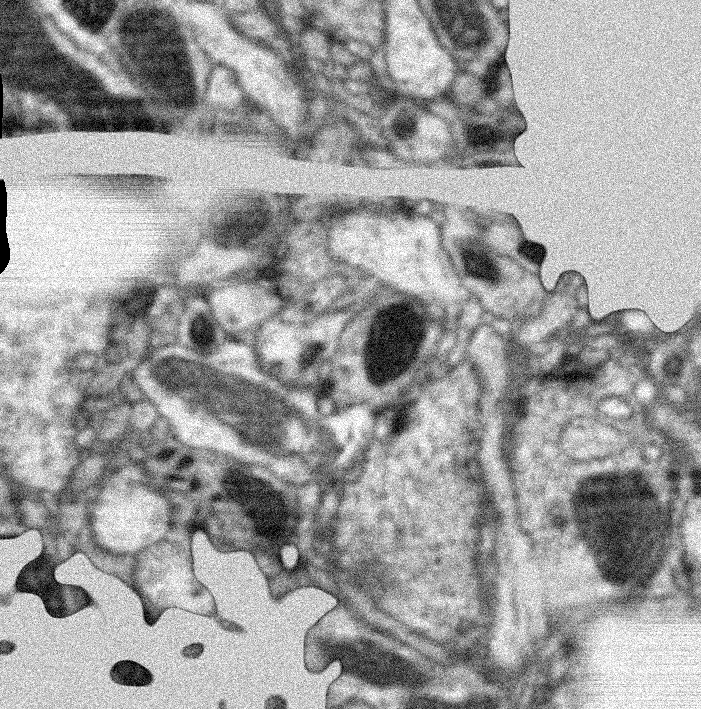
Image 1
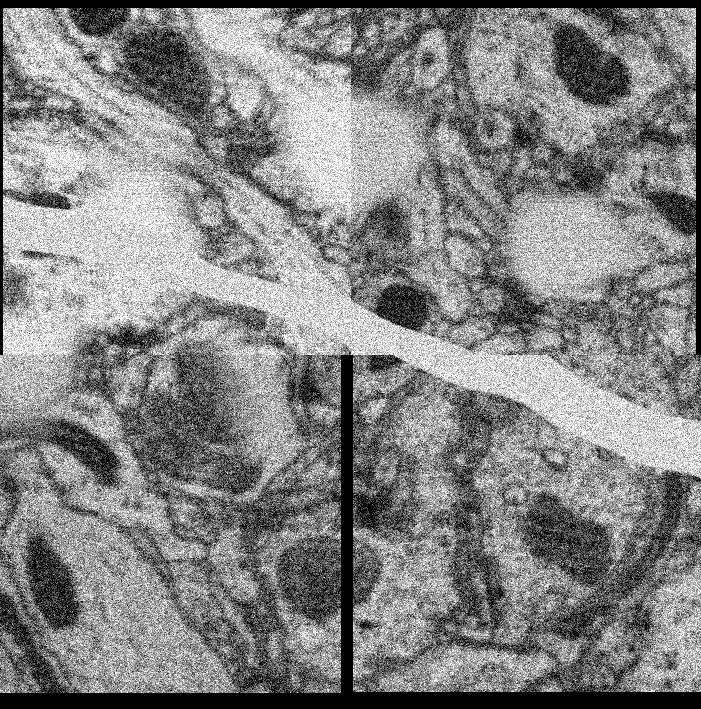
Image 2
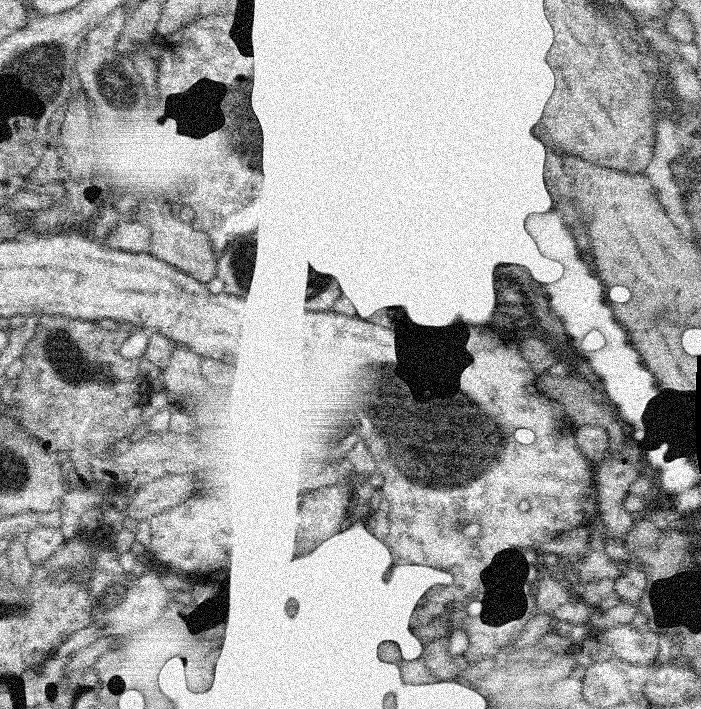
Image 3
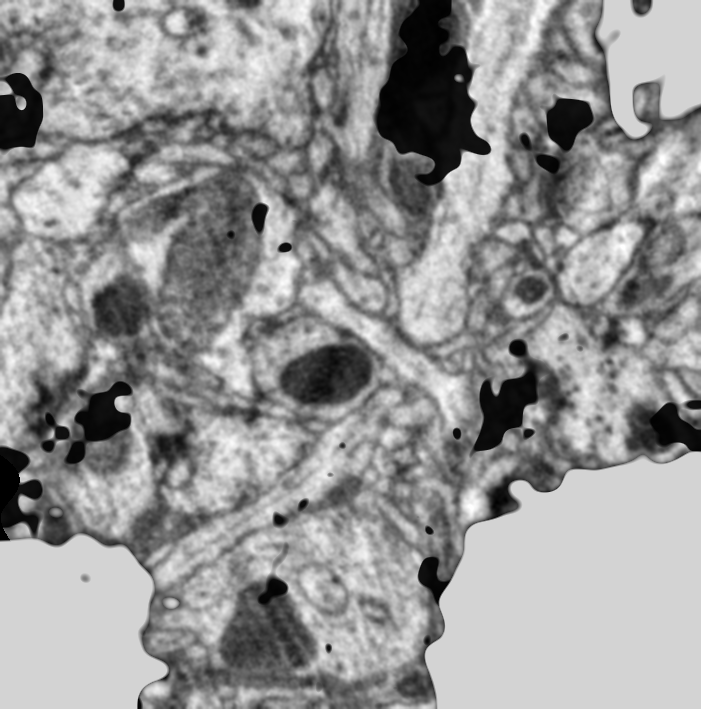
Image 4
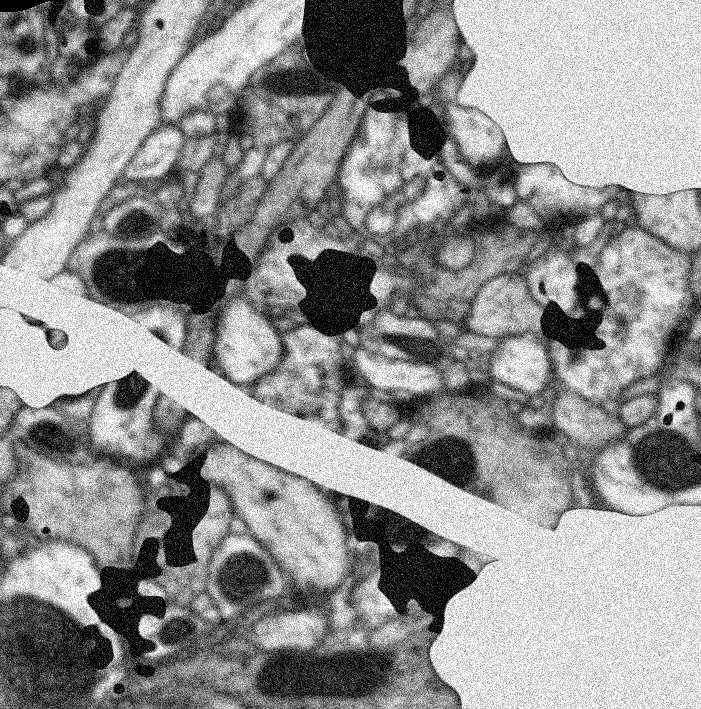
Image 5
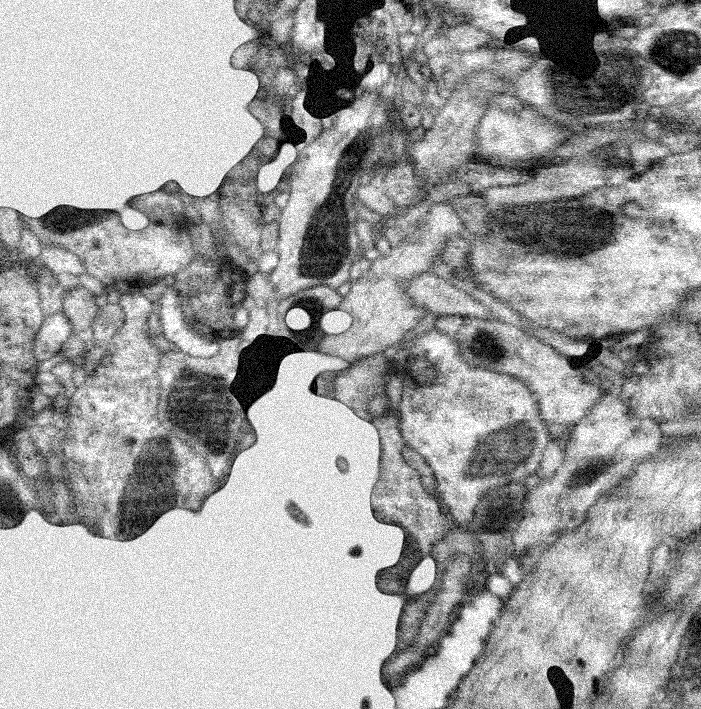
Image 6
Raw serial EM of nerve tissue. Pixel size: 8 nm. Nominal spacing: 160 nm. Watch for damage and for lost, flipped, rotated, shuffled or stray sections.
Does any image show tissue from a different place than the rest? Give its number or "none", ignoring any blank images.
5

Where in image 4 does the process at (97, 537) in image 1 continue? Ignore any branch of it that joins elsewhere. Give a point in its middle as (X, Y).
(55, 202)

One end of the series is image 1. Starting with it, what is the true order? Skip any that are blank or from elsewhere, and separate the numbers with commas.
1, 4, 2, 6, 3

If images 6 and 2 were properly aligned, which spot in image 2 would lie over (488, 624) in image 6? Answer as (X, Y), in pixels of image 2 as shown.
(187, 612)

